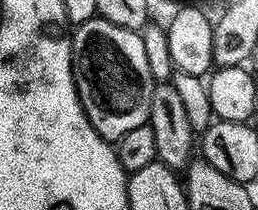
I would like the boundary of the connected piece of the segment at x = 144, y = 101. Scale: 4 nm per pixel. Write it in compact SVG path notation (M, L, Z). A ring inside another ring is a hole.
M94 16L92 20L76 25L71 32L73 46L73 81L79 94L79 102L85 111L85 117L95 126L95 130L104 140L116 142L135 130L135 126L143 126L149 122L149 111L153 101L155 81L151 74L151 66L147 66L147 43L140 31L124 29L123 26L109 22L102 16Z

